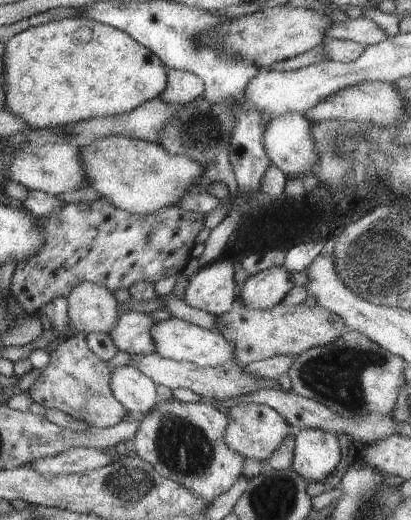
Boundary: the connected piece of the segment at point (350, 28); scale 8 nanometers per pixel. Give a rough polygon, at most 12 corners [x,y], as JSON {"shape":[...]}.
{"shape":[[348,18],[333,22],[325,38],[368,46],[386,40],[372,20]]}

